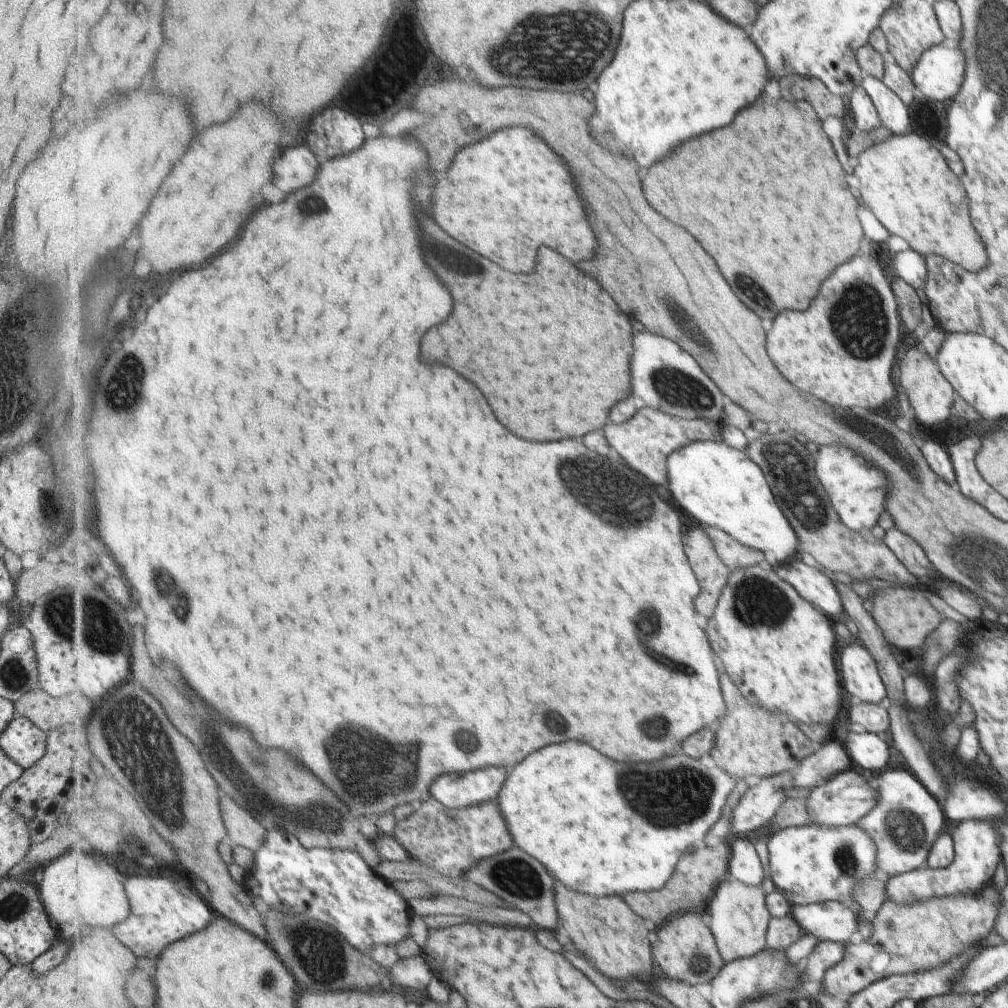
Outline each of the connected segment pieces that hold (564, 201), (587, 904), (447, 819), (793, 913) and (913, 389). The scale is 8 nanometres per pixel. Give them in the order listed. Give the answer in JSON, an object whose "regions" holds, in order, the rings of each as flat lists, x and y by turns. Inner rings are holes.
{"regions":[[[525,126,498,130,457,154,445,182,437,184,435,218,461,244,519,274,535,272,541,244,549,244,573,262,593,260,599,248,569,164]],[[556,882,555,900,561,927,567,931,572,946,586,960,595,960,603,976,607,974,613,979,637,983,637,980,655,978,657,971,660,973,652,950,654,932,647,930,644,919,628,906,622,896,584,894]],[[430,796,416,805,414,814,407,820,396,823,394,833,396,840,407,850,410,857,429,866,436,873,452,878,463,876,463,872,479,863,482,858,493,858,495,854,501,854,516,847,513,834,509,830,509,822,501,812,499,799,453,810]],[[851,900,845,903,830,901,817,905,795,903,791,904,788,915,797,922,797,926,801,928,803,933,811,934,811,936,817,938,818,941,839,942,839,944,845,944,852,941,854,938,858,938,857,920,859,920,859,918,863,918,863,926,867,924,867,927,871,929,871,918,867,918,866,914,861,910,861,906,855,904,855,902]],[[921,343,905,346,903,349,903,358,897,364,897,385,904,390,904,395,909,406,913,410,917,422,928,428,936,427,940,424,947,424,947,416,949,416,949,406,955,401,955,392,951,384,940,370,937,370,934,358,931,358]]]}

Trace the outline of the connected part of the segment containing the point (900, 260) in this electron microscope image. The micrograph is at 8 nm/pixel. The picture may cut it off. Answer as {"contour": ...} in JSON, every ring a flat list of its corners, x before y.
{"contour":[[903,250,889,258,891,276,901,277,917,292,924,291,931,277,929,256,923,256,916,250]]}

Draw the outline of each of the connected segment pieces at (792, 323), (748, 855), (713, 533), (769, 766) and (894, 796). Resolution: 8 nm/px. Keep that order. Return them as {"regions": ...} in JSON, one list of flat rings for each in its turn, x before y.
{"regions":[[[859,256,851,258,841,266,841,270,837,270,837,274,833,274,833,278,829,278,829,282,825,282,825,286,821,286,817,298,809,302,807,310,785,310,775,316,765,337,768,358,776,370,781,370,789,384,805,390,806,395,817,396,826,405,857,413,877,411,879,406,895,396,891,368,895,360,895,342,899,340,900,303,891,289,877,264]],[[736,839,733,844,733,860,730,863,730,875,747,886,761,886,763,866,755,852,754,840]],[[711,526,704,529,709,538,713,540,717,553,731,572,749,568,749,566,758,566,759,562,764,559,759,552,737,542,727,532]],[[721,670,721,682,725,686,729,716,721,723,725,726,719,726,721,734,717,734,717,738,721,742,715,744,717,748,714,751,714,758,719,768,723,768,728,775,736,779,753,777,758,781,775,774,791,773,805,758,812,756,813,746,809,738,799,728,795,728,795,724,791,724,787,716,765,712,759,706,752,704,739,706,737,698,743,696,737,692,733,680,727,676,725,670]],[[881,770,866,779,875,790,875,806,854,825,865,831,876,847,876,875,883,880,926,866,931,844,943,826,935,798,905,770]]]}

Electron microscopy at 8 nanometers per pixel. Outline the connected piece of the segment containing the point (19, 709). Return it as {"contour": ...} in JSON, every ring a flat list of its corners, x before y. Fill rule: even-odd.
{"contour":[[40,688,29,690,13,706,16,717,27,718,44,733,77,722,85,724,95,708,85,694,68,693,52,697]]}

